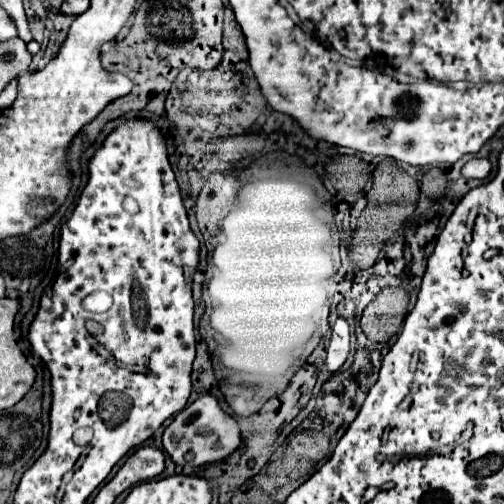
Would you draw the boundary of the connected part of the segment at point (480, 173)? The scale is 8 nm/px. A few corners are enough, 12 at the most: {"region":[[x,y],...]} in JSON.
{"region":[[472,157],[462,167],[462,177],[484,179],[490,161]]}

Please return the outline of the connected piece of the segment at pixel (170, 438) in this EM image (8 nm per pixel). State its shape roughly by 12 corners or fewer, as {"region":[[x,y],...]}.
{"region":[[210,393],[174,415],[162,451],[176,465],[222,461],[236,419]]}

